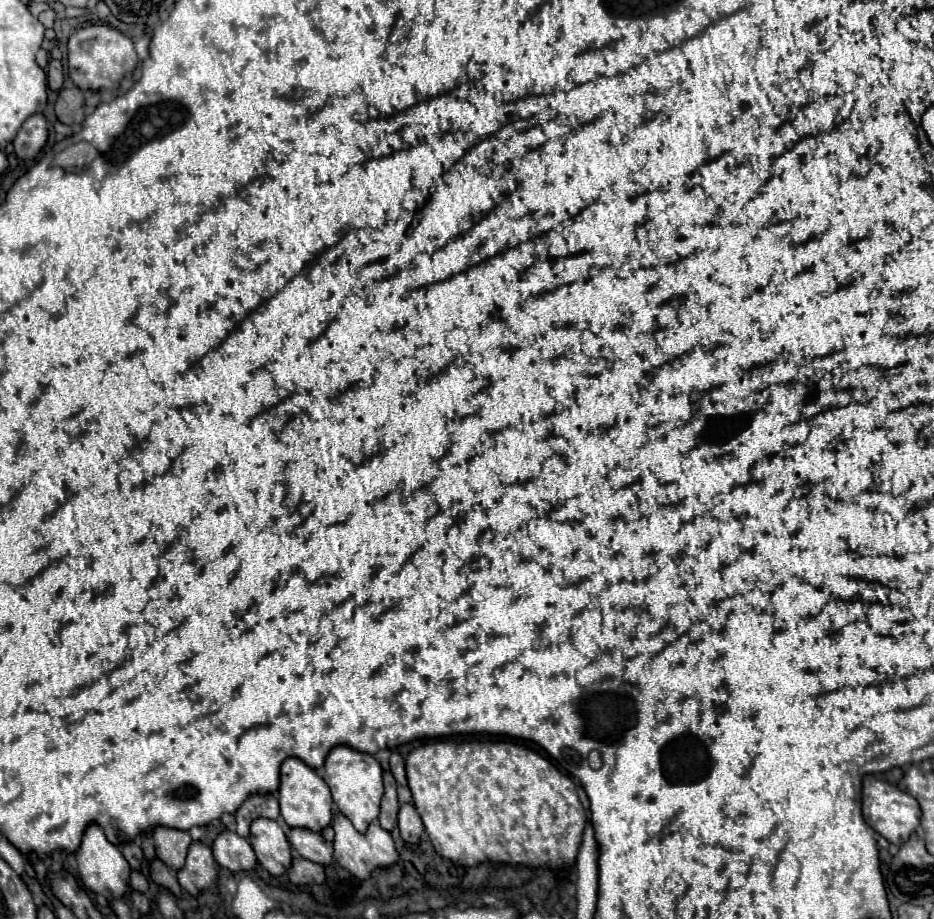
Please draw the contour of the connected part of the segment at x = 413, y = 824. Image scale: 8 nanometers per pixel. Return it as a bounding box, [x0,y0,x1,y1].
[398,805,424,845]

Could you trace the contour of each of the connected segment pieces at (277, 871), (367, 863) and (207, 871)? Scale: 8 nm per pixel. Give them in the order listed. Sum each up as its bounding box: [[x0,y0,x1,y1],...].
[[250,819,294,877],[332,813,400,879],[178,843,218,897]]

